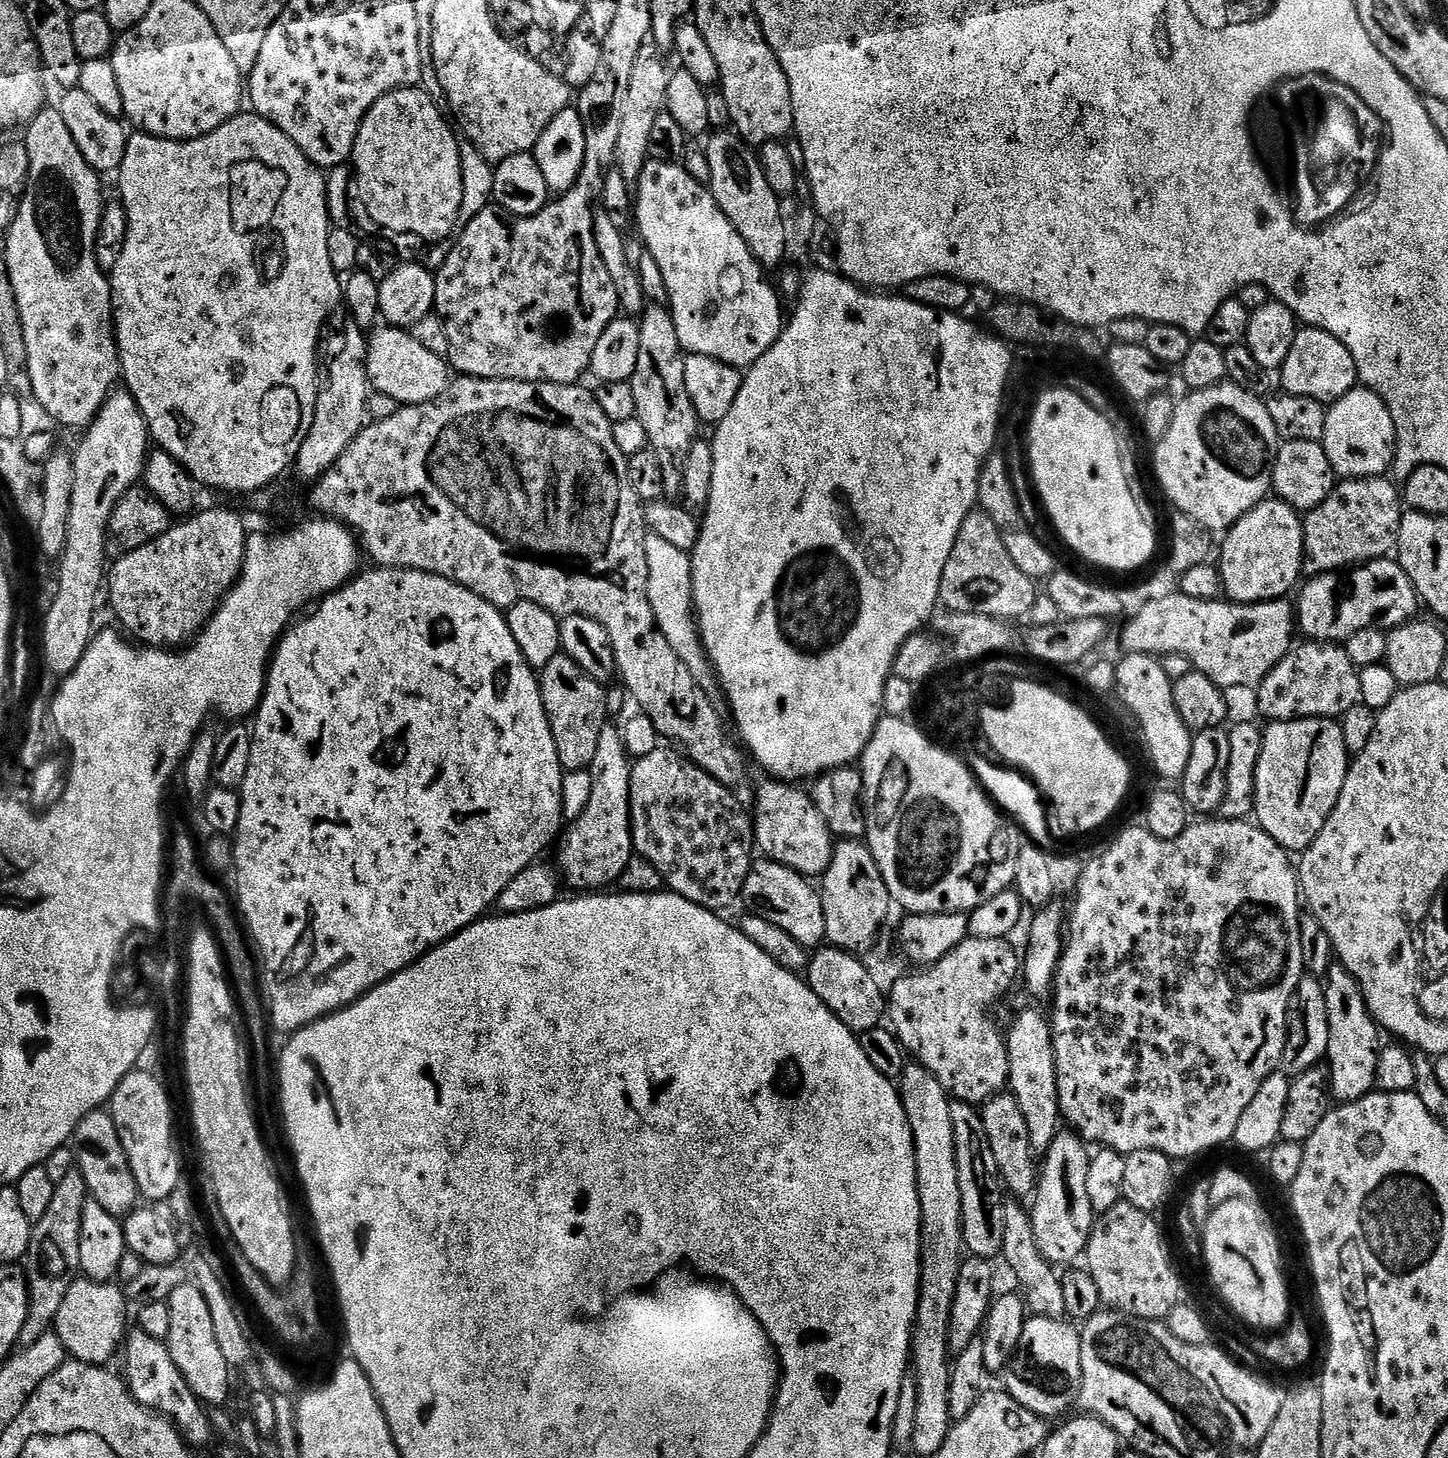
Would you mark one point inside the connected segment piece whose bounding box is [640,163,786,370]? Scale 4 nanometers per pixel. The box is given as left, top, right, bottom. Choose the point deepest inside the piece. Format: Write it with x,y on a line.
723,309

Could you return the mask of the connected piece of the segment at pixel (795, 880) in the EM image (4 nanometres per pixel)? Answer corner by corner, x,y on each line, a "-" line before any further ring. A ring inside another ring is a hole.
760,858
755,861
750,870
750,874
744,883
742,893
742,904
748,907
747,911
758,918
766,918
766,922
774,922
774,926
779,926
781,930
786,930
794,942
798,942
803,948
816,950
825,943
824,920
823,920
823,902
821,893
811,888
809,877
801,876
795,870
786,865
779,864
777,861
767,858

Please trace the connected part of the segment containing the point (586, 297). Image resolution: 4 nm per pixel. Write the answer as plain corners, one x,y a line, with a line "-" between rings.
588,184
584,189
581,187
579,190
573,190
571,192
565,192
559,198
553,199
545,206
541,212
534,214
533,216
511,216
510,213
505,212
495,206
489,206
484,208
468,225
464,228
464,233
460,237
455,237
456,245
452,248
452,253
444,260
444,265
441,266
440,272
435,273
436,277
436,303
434,305
435,315
440,315
440,320
444,323
444,336
448,339
448,352
446,351
446,360
453,369
457,368
457,373
460,376
477,376
483,380
525,380
531,384
575,384
581,378
580,375
583,372
587,373
592,366
592,355
594,350
598,346
598,342
602,338
602,334
613,324
617,319
618,313
621,311
620,301
618,300
618,290
614,286
614,282
610,278
610,270
606,270
606,262
602,260
602,254
598,252
598,242
596,241
596,231
594,230
594,207
592,203
597,203
598,200
598,188
592,184

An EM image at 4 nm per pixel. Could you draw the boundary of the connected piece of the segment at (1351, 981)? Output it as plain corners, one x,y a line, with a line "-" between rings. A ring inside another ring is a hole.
1338,962
1333,963
1327,973
1324,997
1330,1022
1330,1046
1326,1064
1330,1069
1333,1097
1340,1102
1360,1100
1376,1088
1376,1071
1382,1047
1381,1029
1370,1014
1368,1003
1364,1001
1360,983

